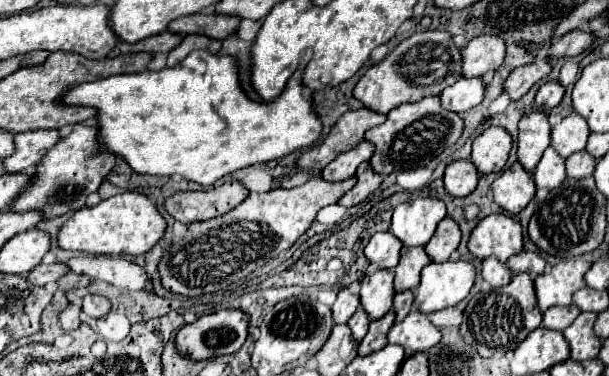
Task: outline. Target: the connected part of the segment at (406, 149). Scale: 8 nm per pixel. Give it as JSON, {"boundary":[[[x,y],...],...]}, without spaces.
{"boundary":[[[424,97],[418,103],[400,105],[392,109],[386,121],[378,127],[372,127],[364,141],[374,145],[374,155],[370,157],[370,167],[380,175],[390,175],[392,171],[416,169],[428,165],[434,157],[438,157],[446,147],[454,145],[462,135],[462,117],[442,109],[440,97]]]}

